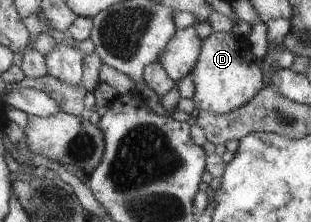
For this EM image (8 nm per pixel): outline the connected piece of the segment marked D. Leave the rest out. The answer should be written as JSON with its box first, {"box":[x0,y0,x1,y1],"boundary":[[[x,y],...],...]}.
{"box":[190,31,263,115],"boundary":[[[232,31],[215,32],[202,41],[202,49],[195,68],[190,72],[195,83],[194,103],[196,109],[218,115],[231,113],[246,105],[263,88],[262,60],[251,52],[245,38],[235,37]]]}

